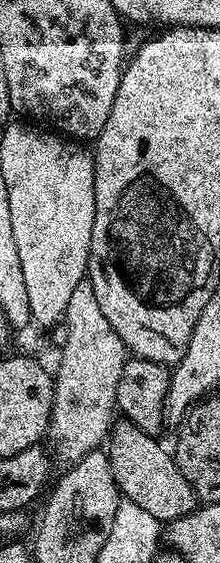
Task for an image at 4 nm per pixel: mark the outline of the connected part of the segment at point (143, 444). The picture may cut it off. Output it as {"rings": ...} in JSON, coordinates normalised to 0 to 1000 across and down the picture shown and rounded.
{"rings":[[[527,746],[509,753],[477,803],[545,877],[573,888],[623,893],[623,901],[677,908],[695,922],[755,929],[886,909],[895,885],[877,865],[841,851],[841,844],[823,844],[764,792],[755,798],[691,771],[645,769],[586,746]]]}

